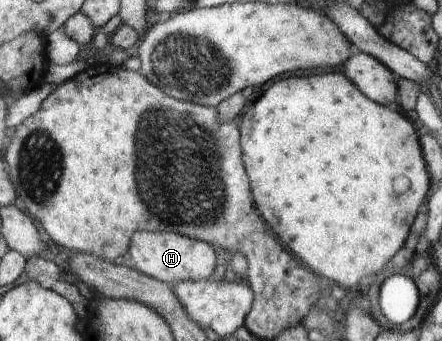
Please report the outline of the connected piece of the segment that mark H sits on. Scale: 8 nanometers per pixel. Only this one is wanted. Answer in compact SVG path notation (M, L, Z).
M141 231L132 237L132 248L129 249L132 268L148 277L156 278L170 286L179 281L191 279L211 280L211 273L215 271L215 251L208 243L201 243L199 239L175 235L175 233L147 233Z

